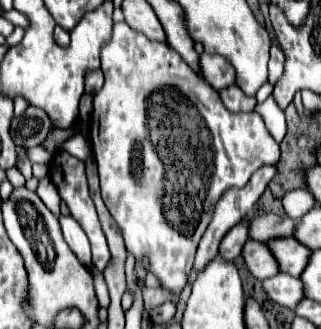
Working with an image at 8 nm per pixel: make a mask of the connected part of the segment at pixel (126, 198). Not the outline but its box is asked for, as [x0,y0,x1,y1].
[91,21,279,295]

